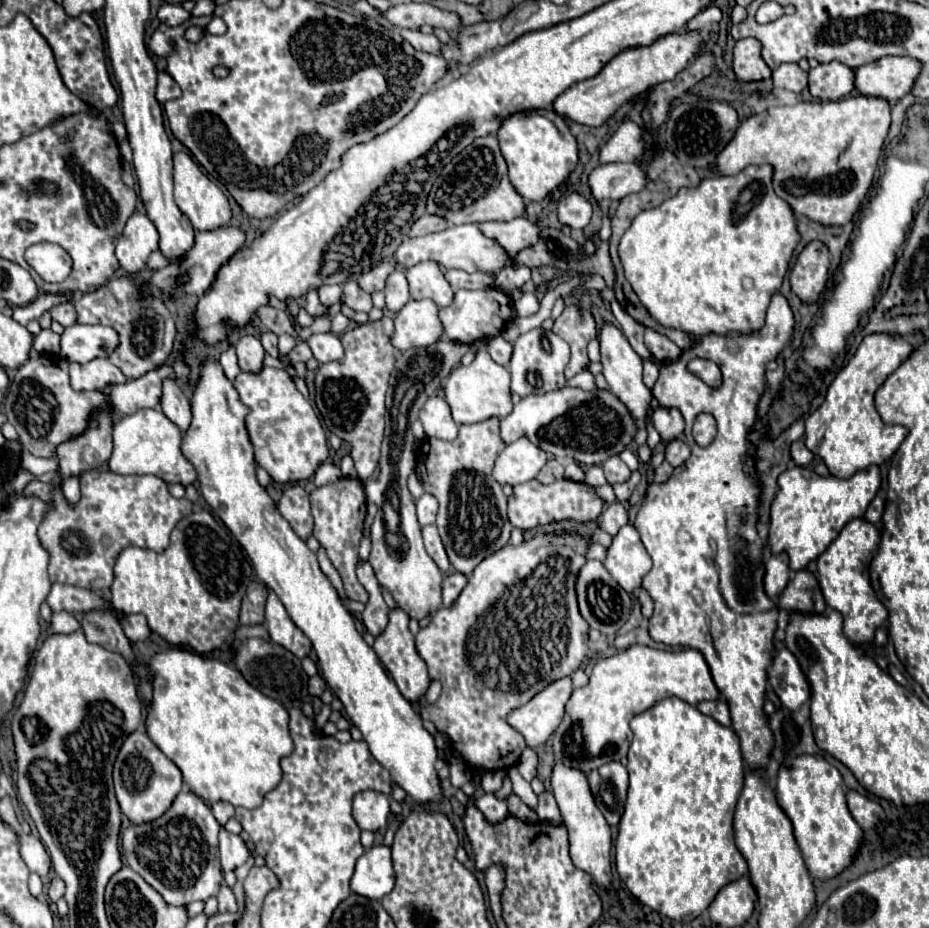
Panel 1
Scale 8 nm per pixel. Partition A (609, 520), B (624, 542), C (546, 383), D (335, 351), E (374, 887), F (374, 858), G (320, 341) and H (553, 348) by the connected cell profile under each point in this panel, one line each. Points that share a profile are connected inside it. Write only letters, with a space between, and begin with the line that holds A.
A
B
C H
D G
E F

